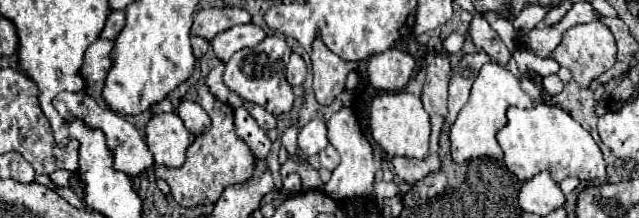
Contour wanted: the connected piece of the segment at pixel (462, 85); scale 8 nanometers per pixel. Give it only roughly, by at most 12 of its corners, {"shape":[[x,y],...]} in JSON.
{"shape":[[485,52],[465,54],[449,78],[449,114],[453,124],[467,104],[471,84],[481,66]]}

